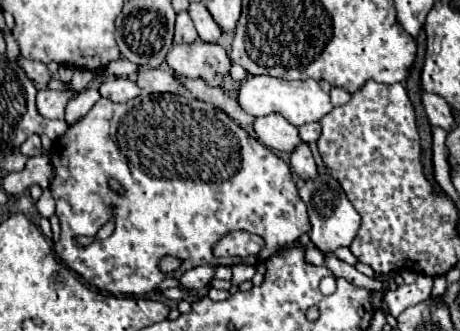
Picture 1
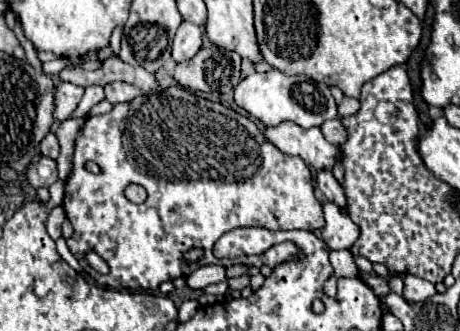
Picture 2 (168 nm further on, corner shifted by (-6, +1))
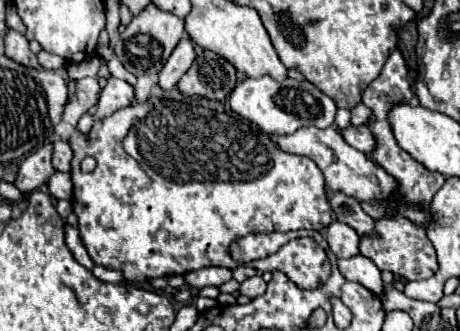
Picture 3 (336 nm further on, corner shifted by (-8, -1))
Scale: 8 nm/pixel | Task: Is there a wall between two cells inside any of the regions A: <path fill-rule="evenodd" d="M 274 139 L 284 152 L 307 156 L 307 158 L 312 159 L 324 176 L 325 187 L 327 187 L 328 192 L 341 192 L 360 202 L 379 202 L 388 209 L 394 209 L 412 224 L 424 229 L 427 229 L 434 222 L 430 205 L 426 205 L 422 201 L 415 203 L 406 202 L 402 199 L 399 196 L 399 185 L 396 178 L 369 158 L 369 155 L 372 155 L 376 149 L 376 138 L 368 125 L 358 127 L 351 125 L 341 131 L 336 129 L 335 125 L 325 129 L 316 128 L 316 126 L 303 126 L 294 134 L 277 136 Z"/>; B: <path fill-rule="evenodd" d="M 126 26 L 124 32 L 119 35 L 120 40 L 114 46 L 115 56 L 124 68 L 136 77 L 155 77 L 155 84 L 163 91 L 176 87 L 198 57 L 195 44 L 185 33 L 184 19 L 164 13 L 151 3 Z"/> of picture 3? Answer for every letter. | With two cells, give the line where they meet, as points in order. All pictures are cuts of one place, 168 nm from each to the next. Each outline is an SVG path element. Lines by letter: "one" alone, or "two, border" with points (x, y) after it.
A: two, border (340, 131), (339, 133), (353, 147), (368, 155)
B: two, border (185, 34), (175, 45), (161, 69), (154, 76)

